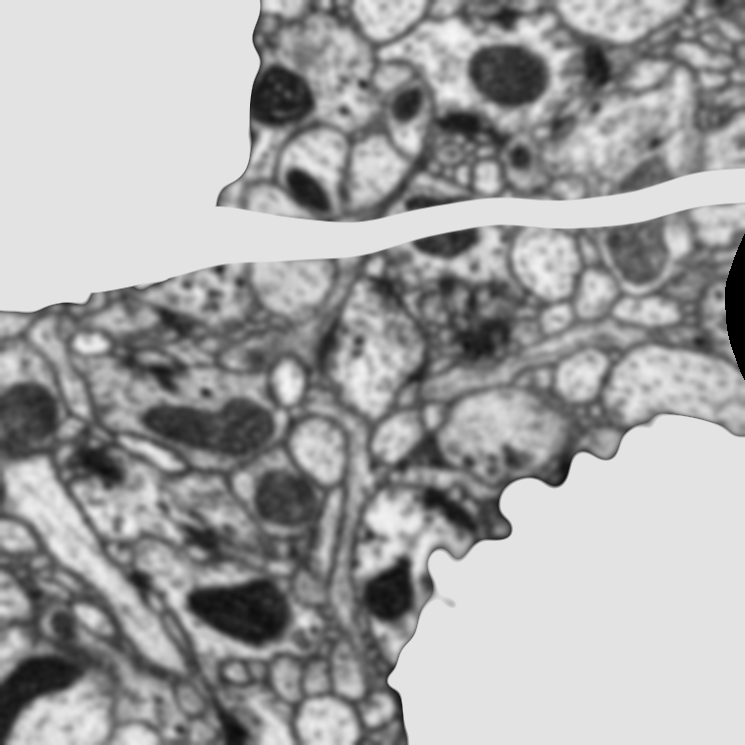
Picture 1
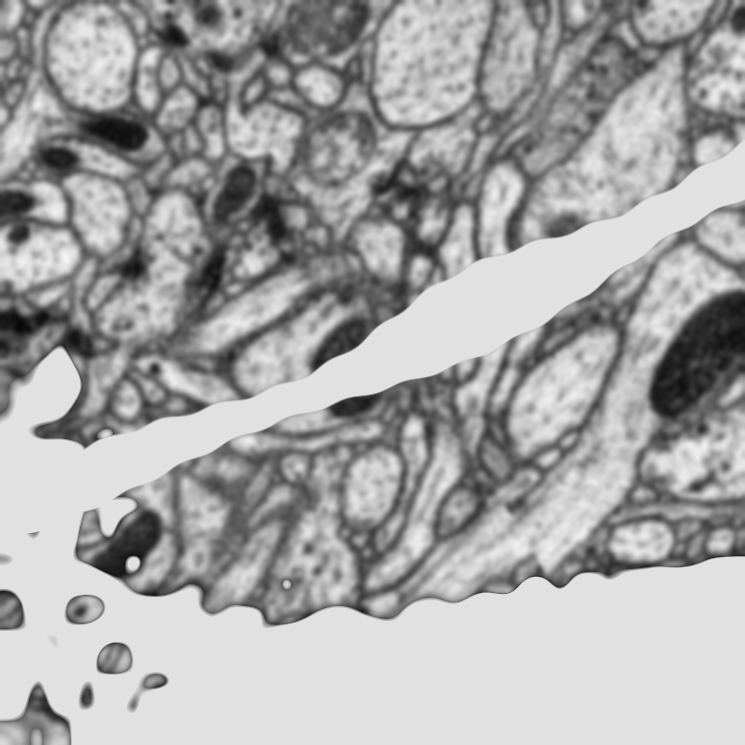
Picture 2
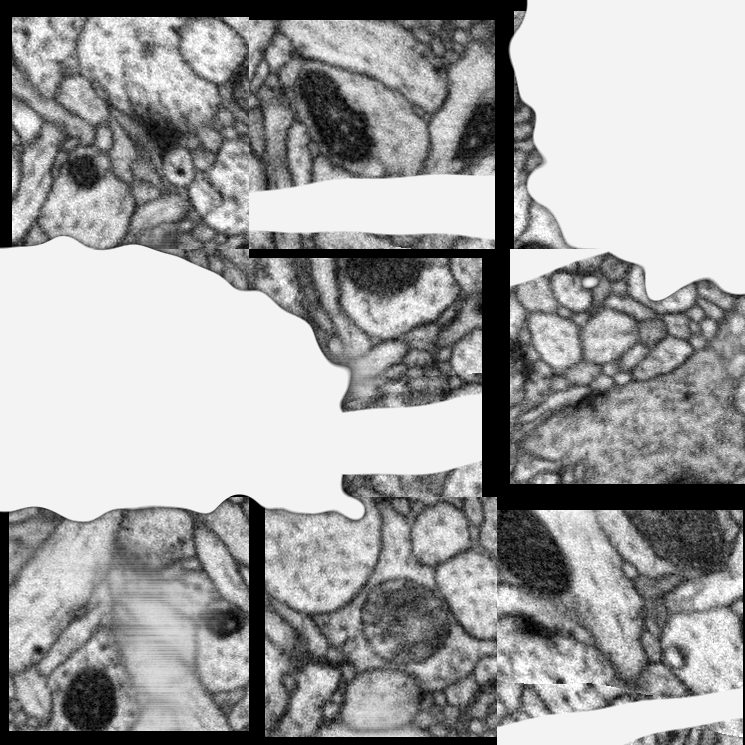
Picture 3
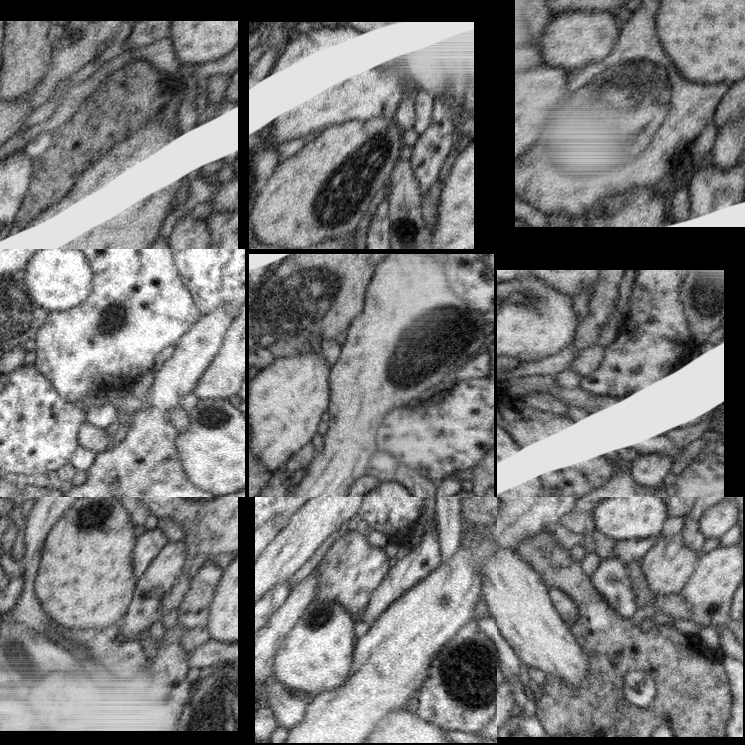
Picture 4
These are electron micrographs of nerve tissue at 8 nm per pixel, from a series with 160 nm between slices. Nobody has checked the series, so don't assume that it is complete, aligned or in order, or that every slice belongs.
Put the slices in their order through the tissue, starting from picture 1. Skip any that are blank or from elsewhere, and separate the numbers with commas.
1, 2, 4, 3

